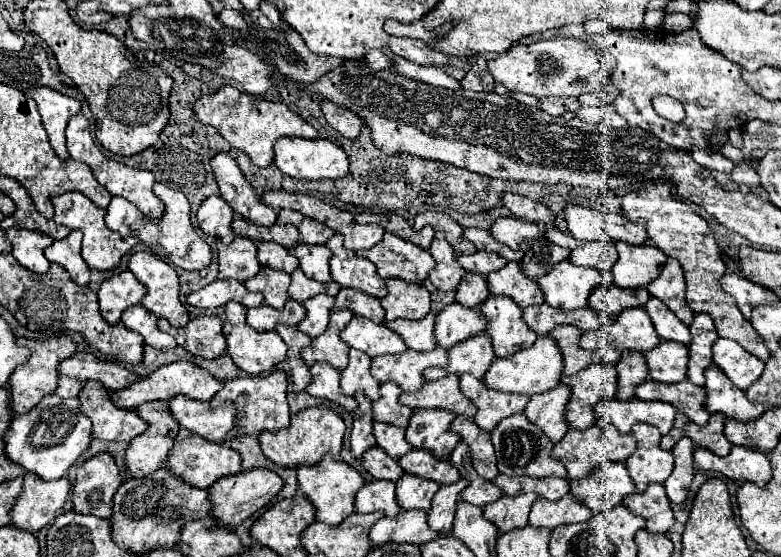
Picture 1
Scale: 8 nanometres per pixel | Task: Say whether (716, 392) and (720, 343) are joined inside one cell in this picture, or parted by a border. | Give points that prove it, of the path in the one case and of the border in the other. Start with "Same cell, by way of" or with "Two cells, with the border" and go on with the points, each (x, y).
Two cells, with the border (712, 363), (717, 364), (722, 373), (725, 373), (726, 377), (729, 377), (737, 388), (745, 391)

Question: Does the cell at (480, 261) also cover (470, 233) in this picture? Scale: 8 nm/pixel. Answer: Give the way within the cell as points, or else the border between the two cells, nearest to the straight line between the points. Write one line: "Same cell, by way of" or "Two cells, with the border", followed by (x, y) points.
Two cells, with the border (476, 250), (497, 252), (497, 254), (500, 254), (503, 258), (506, 258), (508, 261)

